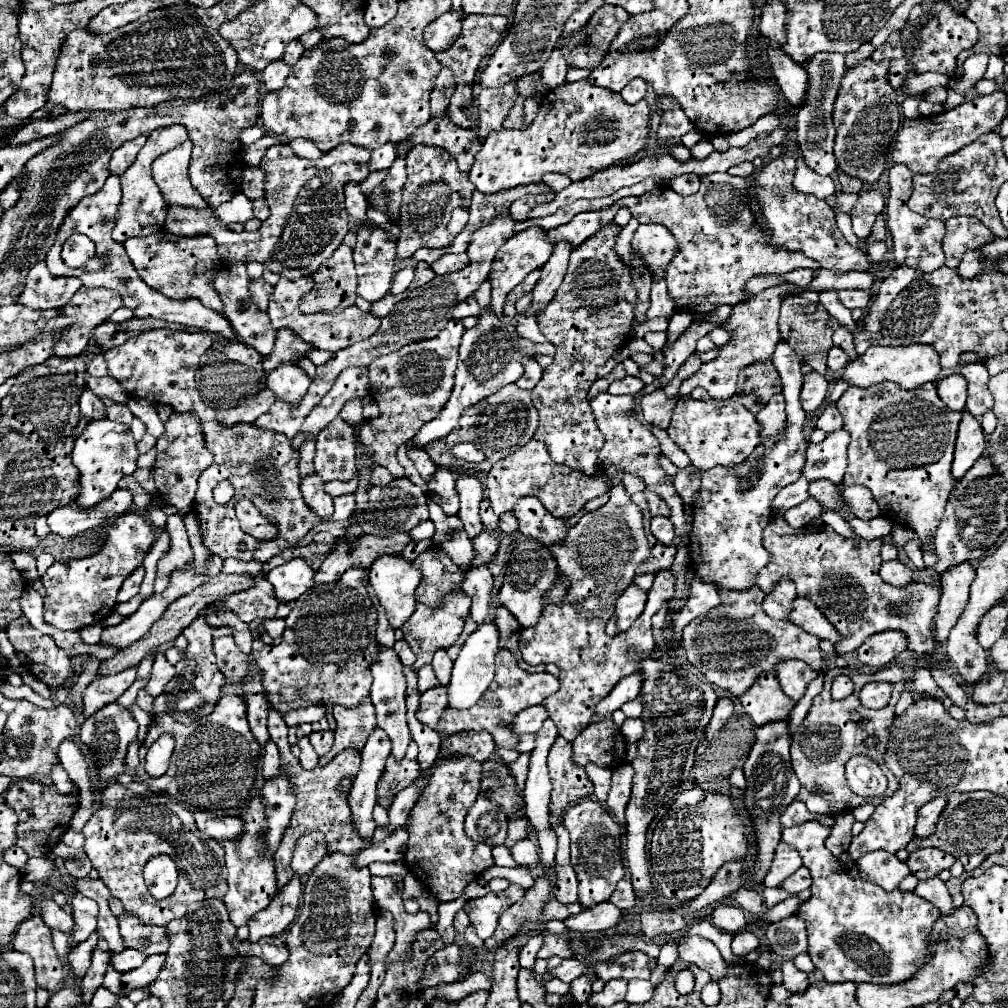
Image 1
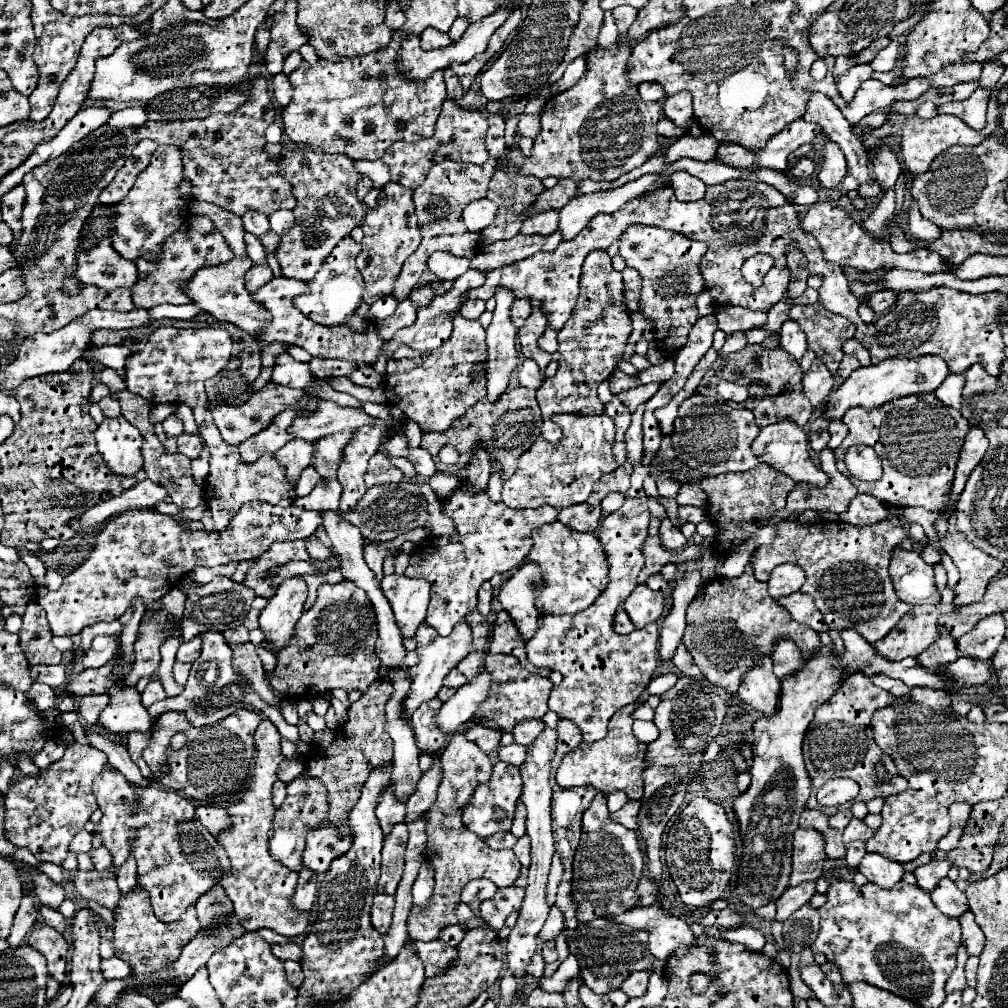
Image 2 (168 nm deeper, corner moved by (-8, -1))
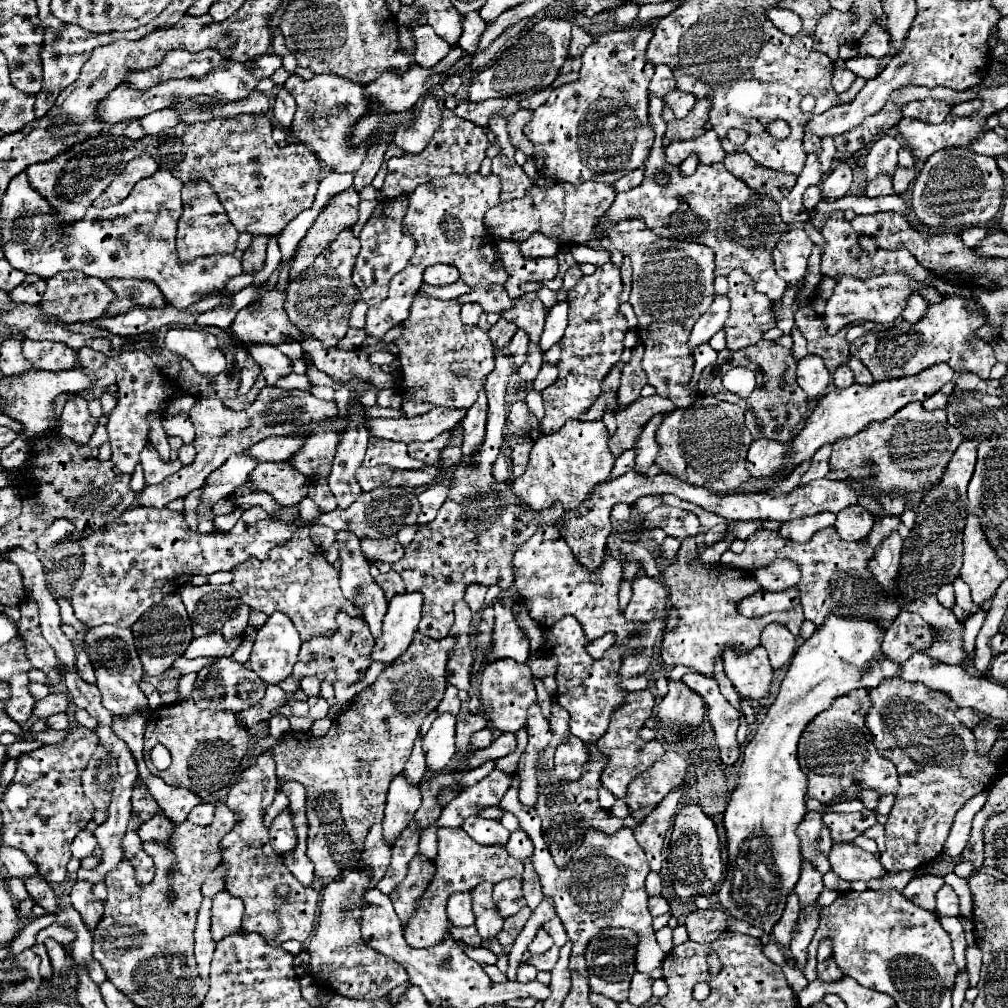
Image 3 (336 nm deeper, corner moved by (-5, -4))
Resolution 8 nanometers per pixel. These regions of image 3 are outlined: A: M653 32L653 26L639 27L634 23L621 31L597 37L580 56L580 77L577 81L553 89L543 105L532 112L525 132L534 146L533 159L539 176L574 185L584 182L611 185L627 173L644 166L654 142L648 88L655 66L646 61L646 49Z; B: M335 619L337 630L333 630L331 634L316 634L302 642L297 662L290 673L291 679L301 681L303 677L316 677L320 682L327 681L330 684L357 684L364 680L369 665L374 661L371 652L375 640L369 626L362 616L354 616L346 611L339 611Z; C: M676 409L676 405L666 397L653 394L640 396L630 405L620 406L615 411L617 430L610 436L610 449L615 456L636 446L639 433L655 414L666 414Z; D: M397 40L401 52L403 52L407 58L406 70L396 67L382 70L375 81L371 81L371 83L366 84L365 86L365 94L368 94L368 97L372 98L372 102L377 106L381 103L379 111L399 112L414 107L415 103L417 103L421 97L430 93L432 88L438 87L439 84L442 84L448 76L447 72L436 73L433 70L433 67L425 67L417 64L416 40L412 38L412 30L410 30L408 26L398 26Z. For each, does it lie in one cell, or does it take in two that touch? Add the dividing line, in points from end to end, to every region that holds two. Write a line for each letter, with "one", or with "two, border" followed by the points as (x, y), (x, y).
A: one
B: one
C: one
D: one

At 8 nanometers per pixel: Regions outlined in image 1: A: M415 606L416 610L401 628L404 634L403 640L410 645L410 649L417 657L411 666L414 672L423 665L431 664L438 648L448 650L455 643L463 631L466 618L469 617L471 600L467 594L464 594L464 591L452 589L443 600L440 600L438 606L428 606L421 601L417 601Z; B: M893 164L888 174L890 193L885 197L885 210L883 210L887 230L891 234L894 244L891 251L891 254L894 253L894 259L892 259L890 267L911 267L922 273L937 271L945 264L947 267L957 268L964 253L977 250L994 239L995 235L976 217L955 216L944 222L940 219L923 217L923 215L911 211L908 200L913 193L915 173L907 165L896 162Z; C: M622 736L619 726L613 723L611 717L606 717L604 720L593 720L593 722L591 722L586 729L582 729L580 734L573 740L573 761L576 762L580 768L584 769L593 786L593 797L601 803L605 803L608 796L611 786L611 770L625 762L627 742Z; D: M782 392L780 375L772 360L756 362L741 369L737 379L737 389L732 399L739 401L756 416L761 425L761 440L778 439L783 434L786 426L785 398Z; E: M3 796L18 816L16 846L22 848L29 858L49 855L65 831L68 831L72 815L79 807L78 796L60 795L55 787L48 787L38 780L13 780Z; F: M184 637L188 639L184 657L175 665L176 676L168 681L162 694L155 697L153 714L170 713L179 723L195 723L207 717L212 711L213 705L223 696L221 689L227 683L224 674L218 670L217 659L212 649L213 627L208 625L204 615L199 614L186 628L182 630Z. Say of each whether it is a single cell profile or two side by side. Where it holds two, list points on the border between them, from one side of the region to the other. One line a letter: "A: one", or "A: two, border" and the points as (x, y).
A: one
B: two, border (945, 222), (945, 231), (941, 238), (941, 249), (944, 254), (945, 263)
C: two, border (583, 768), (590, 762), (607, 767), (610, 770)
D: two, border (780, 393), (776, 392), (756, 415)
E: one
F: one

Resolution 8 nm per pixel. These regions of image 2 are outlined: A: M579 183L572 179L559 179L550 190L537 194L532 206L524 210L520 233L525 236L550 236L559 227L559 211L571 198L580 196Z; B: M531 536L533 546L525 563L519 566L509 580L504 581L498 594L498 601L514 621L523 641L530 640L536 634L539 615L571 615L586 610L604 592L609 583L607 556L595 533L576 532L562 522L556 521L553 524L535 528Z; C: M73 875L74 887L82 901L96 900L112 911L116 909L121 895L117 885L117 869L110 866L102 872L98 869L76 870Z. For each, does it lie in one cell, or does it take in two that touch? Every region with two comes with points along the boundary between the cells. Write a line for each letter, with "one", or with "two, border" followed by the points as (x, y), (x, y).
A: two, border (558, 211), (555, 209), (539, 211), (523, 219)
B: two, border (525, 562), (534, 562), (541, 573), (542, 586), (533, 602), (539, 614)
C: one

